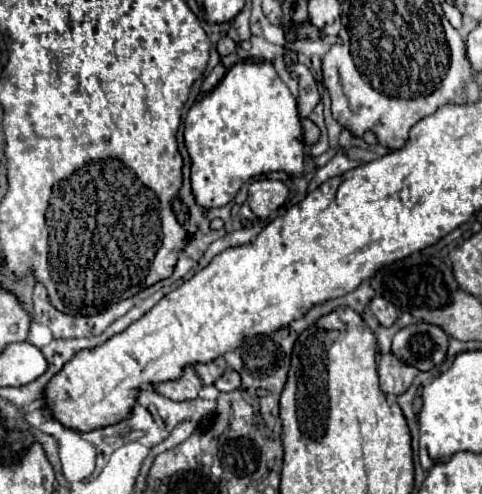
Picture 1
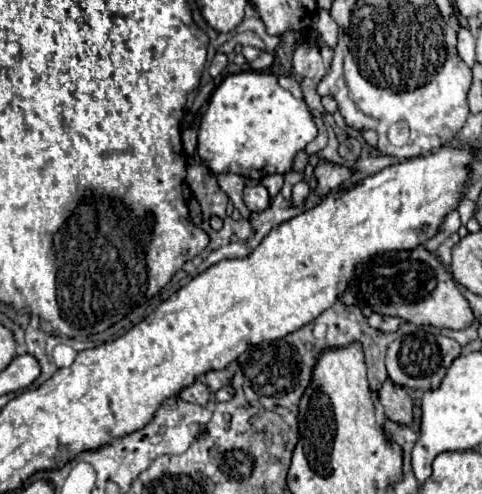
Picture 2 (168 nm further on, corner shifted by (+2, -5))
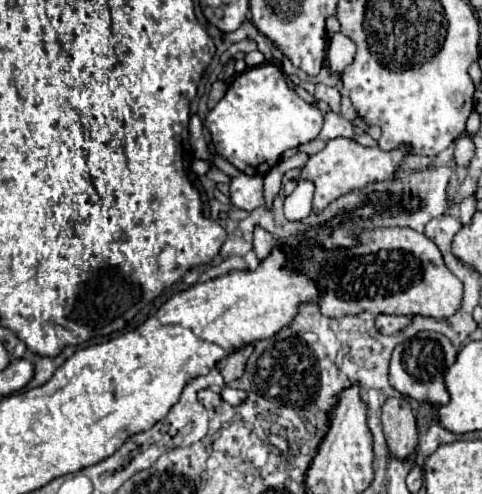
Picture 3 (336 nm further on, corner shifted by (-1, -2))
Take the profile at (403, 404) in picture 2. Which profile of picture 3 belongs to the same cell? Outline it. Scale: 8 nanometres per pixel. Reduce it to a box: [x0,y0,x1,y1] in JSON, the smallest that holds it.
[382,399,418,459]

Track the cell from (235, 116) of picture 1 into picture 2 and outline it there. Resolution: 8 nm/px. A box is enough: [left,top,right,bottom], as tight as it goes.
[197,72,317,180]

